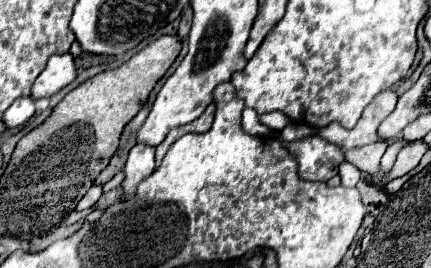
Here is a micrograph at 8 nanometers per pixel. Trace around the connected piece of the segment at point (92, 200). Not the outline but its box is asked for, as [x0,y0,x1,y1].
[76,185,102,211]

